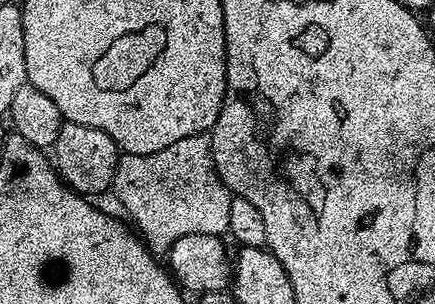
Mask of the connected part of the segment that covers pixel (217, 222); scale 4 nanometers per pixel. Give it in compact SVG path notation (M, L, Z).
M206 134L180 138L180 142L172 142L172 146L164 146L164 150L156 150L156 154L127 152L119 155L118 165L114 171L112 192L113 195L118 195L123 210L131 216L129 219L145 243L154 250L169 249L170 245L176 242L176 238L184 238L184 234L222 236L228 229L228 206L232 193L214 169L210 137Z

